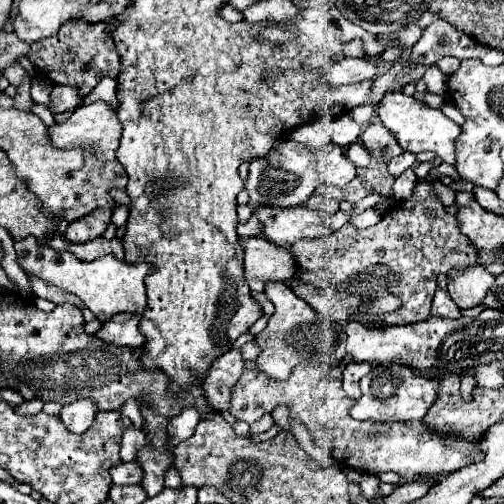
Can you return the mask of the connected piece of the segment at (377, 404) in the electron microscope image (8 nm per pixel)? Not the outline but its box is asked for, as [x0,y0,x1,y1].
[350,365,438,423]

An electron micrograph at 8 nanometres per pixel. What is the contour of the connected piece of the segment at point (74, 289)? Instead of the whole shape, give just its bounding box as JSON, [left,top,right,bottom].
[14,237,152,323]

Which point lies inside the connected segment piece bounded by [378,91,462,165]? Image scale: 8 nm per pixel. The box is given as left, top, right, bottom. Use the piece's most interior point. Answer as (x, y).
(417, 128)

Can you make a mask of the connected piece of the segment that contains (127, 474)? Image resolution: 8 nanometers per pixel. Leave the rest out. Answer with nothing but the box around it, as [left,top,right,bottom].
[110,463,142,485]

